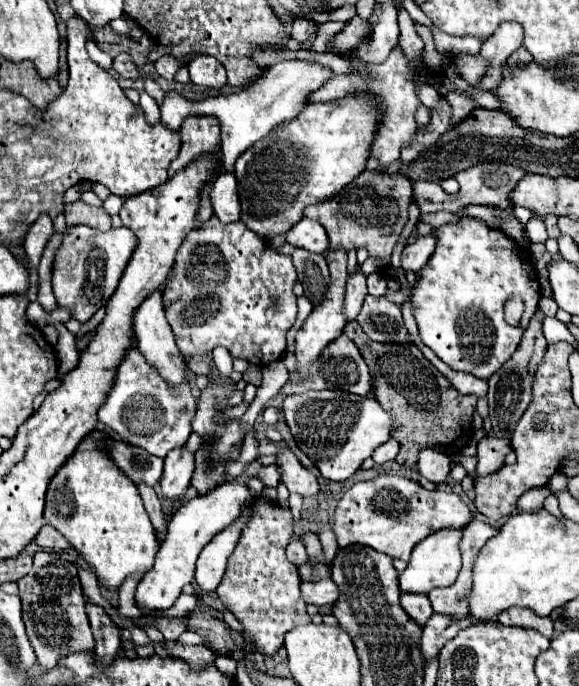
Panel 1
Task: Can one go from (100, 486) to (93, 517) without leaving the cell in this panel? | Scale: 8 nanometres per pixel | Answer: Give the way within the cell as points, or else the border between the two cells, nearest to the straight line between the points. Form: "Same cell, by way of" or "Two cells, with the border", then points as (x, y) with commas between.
Same cell, by way of (96, 502)

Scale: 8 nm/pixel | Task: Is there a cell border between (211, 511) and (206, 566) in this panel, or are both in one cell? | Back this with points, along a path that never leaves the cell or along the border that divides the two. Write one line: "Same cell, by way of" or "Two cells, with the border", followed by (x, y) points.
Two cells, with the border (195, 579), (195, 567), (200, 552), (212, 541), (216, 534), (219, 534), (225, 527), (232, 525), (241, 516), (245, 507), (249, 507)

